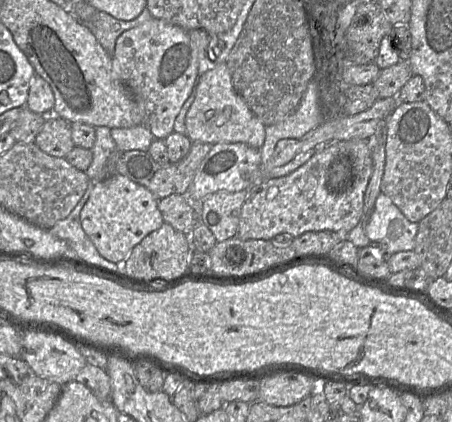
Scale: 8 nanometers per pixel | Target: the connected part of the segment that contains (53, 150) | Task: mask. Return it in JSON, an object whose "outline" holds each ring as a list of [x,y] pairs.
{"outline":[[[61,116],[46,119],[34,143],[49,155],[65,158],[75,146],[71,136],[71,123]]]}

